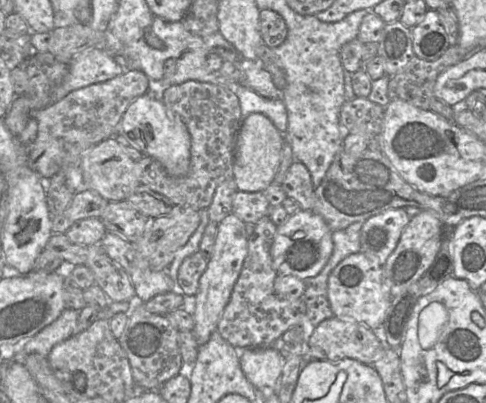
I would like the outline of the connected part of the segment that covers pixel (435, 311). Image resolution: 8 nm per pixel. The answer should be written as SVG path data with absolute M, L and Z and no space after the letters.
M433 302L421 311L418 339L423 349L430 349L435 345L448 319L449 313L440 302Z

